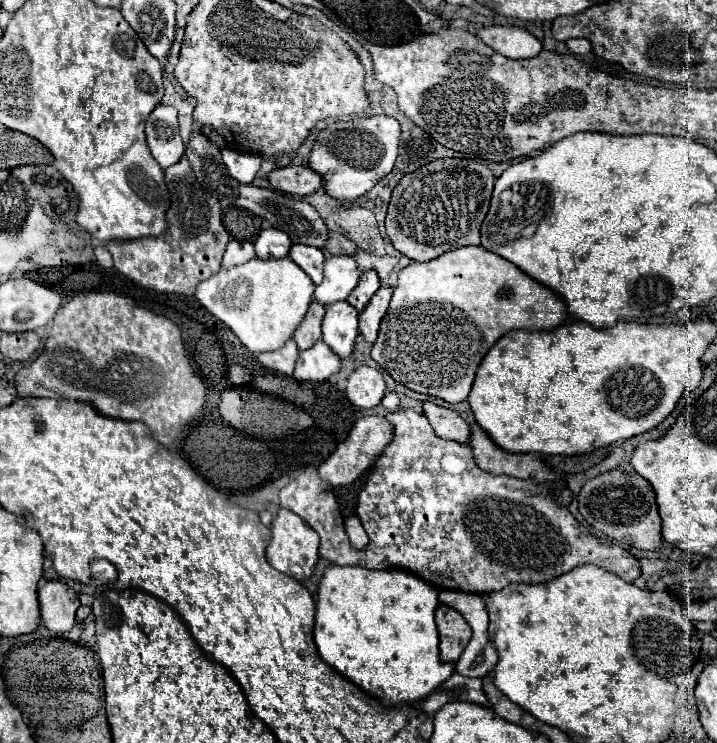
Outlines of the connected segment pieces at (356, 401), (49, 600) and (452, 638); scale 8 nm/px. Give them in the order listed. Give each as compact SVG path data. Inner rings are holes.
M360 366L348 376L346 396L358 408L374 408L386 394L386 382L376 368Z
M50 580L42 588L38 588L40 602L40 618L42 626L50 632L64 634L72 630L76 624L74 616L80 606L78 594L60 580Z
M440 604L436 608L436 624L440 632L440 660L456 662L472 636L470 624L460 612L446 604Z

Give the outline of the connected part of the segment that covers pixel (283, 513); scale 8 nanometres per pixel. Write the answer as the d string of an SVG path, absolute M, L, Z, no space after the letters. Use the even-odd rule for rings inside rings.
M280 510L272 522L272 542L268 544L266 548L266 560L272 568L284 572L286 576L298 580L298 582L304 582L312 576L314 572L314 566L318 562L318 548L320 548L320 542L318 542L318 534L314 528L310 528L300 516L296 516L294 512L290 510Z

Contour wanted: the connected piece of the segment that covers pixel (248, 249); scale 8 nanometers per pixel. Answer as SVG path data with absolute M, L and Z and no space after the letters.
M232 240L226 248L226 254L224 254L224 260L222 260L222 268L232 268L232 266L240 266L248 260L254 258L254 244L248 242L248 240Z

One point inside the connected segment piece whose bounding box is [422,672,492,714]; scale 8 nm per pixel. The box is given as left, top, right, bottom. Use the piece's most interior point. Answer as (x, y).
(457, 687)

